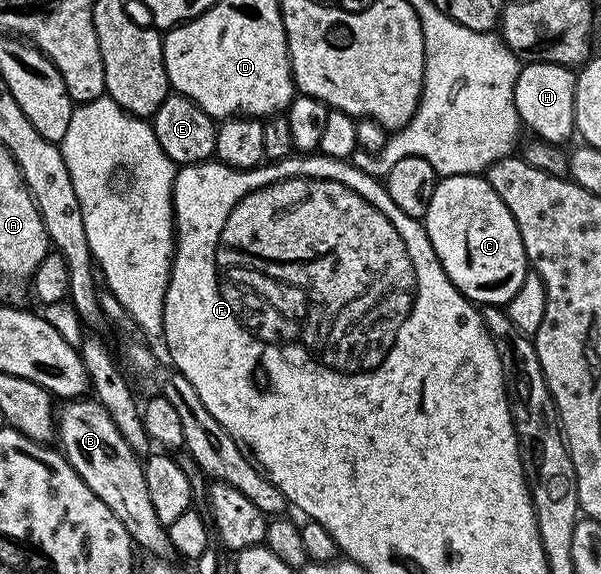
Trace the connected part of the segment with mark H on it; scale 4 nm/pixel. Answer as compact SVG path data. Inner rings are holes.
M528 62L520 66L515 82L515 104L520 124L544 143L563 145L575 130L575 80L576 72L556 63Z

